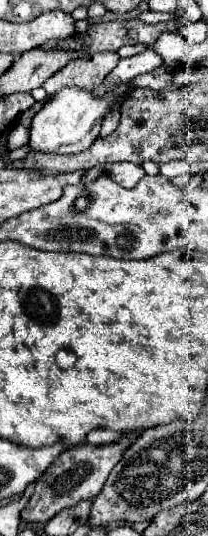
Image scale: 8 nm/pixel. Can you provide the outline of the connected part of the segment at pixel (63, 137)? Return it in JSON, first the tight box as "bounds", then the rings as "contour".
{"bounds":[27,83,131,155],"contour":[[[123,83],[119,87],[113,87],[105,91],[103,97],[95,97],[91,91],[77,91],[71,87],[61,89],[53,99],[45,103],[45,107],[35,115],[31,129],[29,129],[29,141],[27,145],[31,151],[39,153],[57,153],[57,155],[77,155],[91,147],[91,143],[99,137],[101,119],[105,117],[105,111],[109,111],[109,105],[115,99],[115,93],[127,95],[131,91],[129,83]]]}

